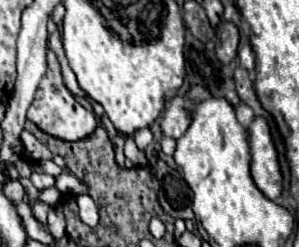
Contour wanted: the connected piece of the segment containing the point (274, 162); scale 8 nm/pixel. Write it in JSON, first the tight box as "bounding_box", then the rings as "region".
{"bounding_box":[249,116,283,200],"region":[[[257,116],[249,126],[251,146],[251,174],[257,188],[271,200],[277,200],[283,192],[283,176],[279,166],[279,154],[271,136],[271,128],[265,118]]]}

